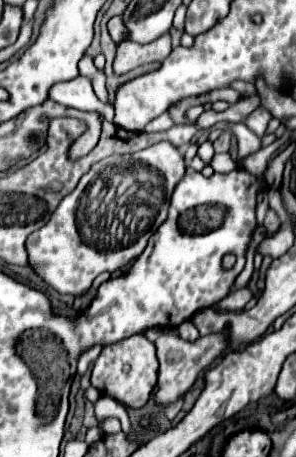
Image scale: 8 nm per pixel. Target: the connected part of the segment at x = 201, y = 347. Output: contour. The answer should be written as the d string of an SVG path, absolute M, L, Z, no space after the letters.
M162 334L154 344L156 344L158 360L160 360L158 384L156 384L154 400L160 406L168 406L168 404L174 404L174 402L178 402L180 398L186 396L186 392L194 386L194 382L198 380L198 376L208 366L212 366L212 362L226 350L228 340L226 340L226 334L210 334L210 336L198 338L196 342L184 342L180 336Z

